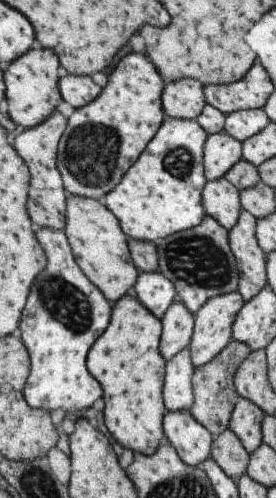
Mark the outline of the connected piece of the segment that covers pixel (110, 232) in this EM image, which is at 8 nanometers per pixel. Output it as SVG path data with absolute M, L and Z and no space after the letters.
M68 194L63 231L78 266L108 300L117 301L122 295L132 291L140 270L132 262L128 237L121 229L118 219L101 203L101 200Z

